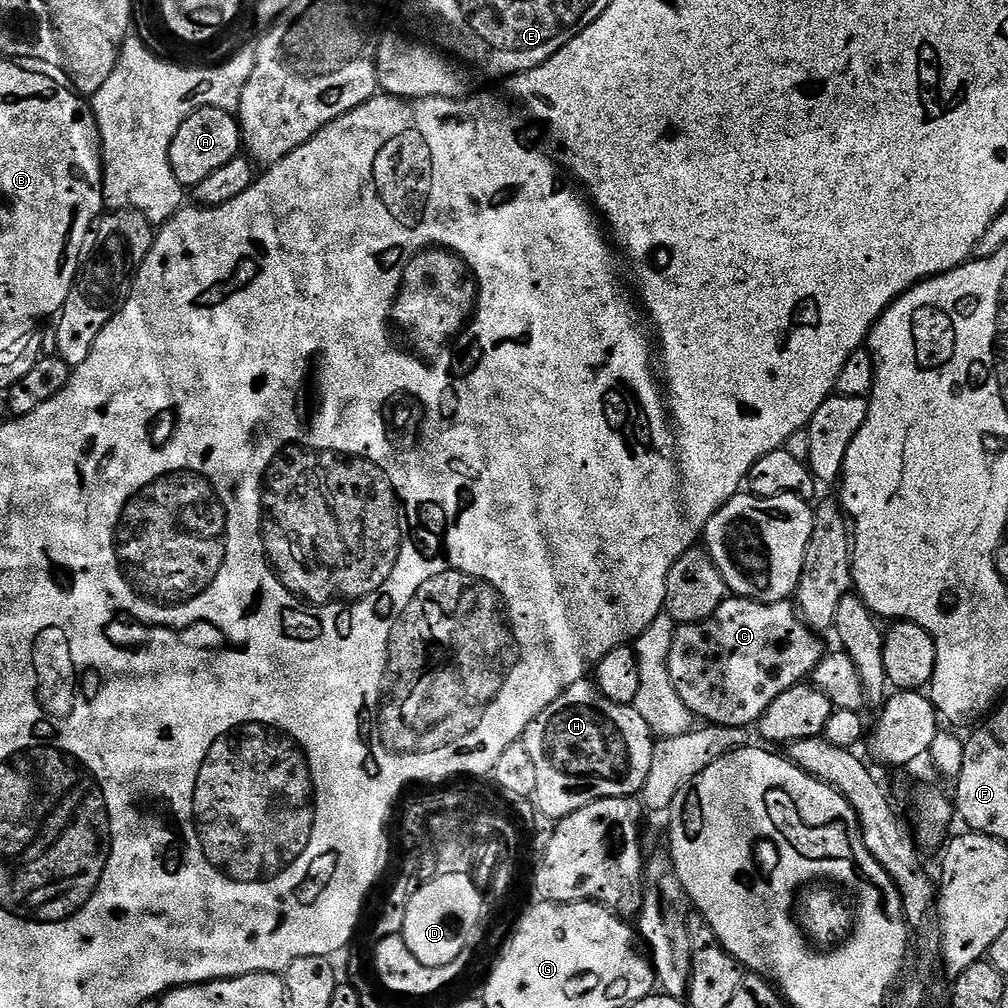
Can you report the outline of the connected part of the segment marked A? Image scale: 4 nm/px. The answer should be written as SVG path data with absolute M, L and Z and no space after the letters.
M200 108L182 126L178 126L178 134L174 134L174 142L170 146L170 162L174 170L174 178L183 184L185 189L195 189L214 170L222 170L226 162L241 155L242 137L240 121L235 115L221 108Z

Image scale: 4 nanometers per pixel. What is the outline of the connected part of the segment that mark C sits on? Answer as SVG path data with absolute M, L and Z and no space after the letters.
M732 596L724 599L710 618L677 627L674 646L670 646L670 678L674 678L674 690L678 690L678 698L682 698L693 717L700 719L701 716L704 722L718 727L748 728L770 710L770 702L774 702L778 694L786 694L786 690L811 677L826 652L820 640L821 637L800 619L795 603L783 600L763 604Z

